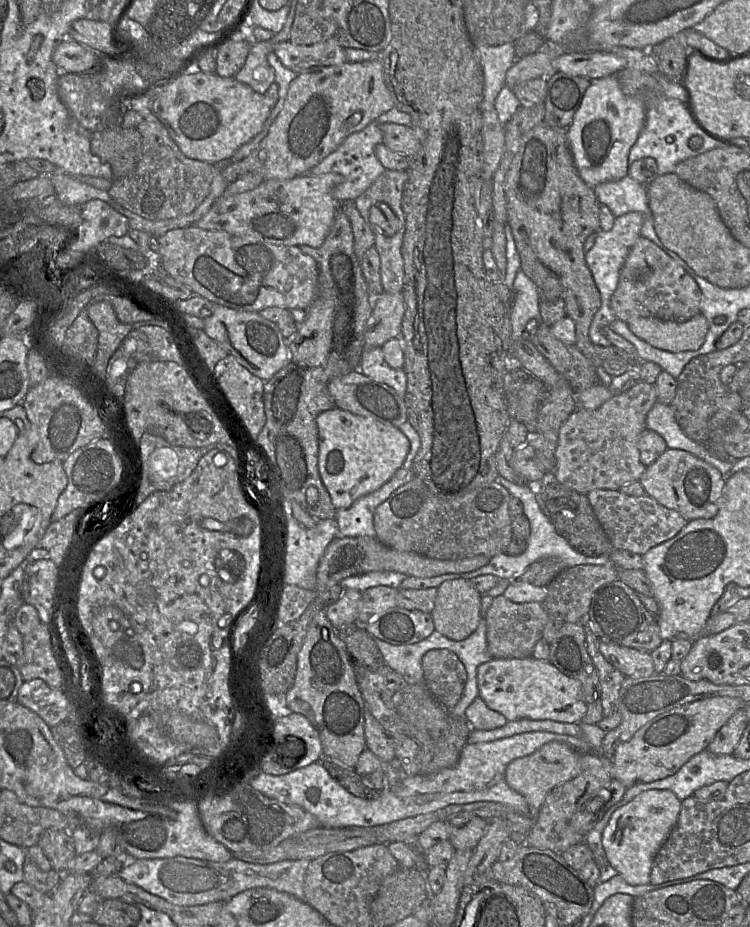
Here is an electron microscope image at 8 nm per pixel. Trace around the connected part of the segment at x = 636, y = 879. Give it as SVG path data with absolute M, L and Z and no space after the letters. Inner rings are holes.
M647 790L618 808L602 834L608 861L631 885L650 884L653 860L677 823L681 801L670 790Z

